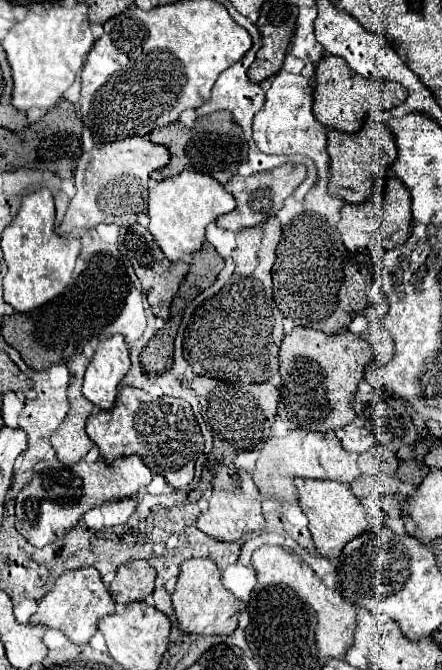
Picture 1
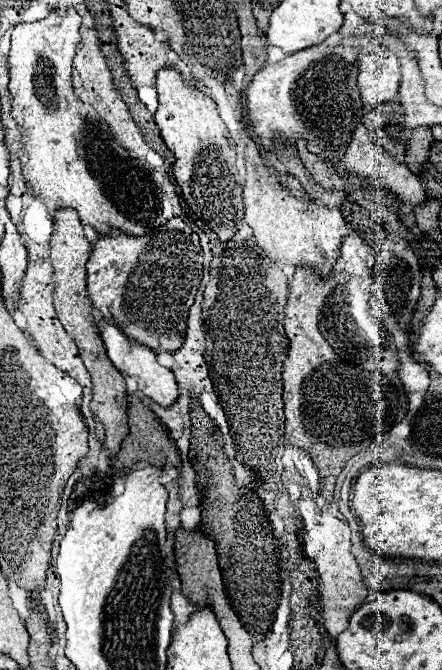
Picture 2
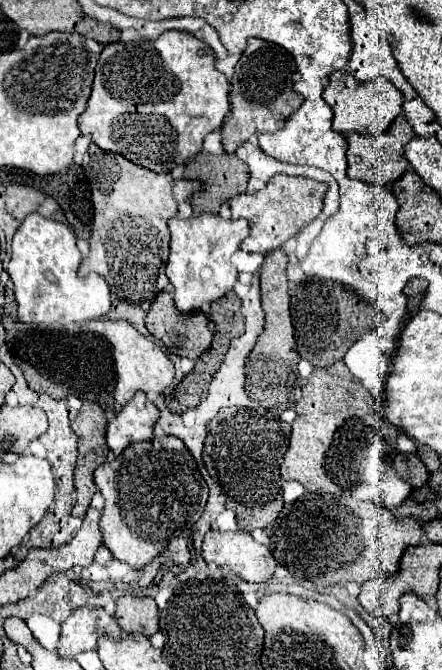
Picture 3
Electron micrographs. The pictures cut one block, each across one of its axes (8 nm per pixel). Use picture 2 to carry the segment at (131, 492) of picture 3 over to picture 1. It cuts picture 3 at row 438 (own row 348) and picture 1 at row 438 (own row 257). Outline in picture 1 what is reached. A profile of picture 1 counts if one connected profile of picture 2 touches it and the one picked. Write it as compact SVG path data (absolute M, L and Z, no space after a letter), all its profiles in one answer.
M124 386L116 398L114 408L96 410L88 416L86 434L100 448L100 456L106 462L114 462L118 456L140 454L154 472L162 474L176 490L186 488L194 478L194 462L204 450L204 438L194 418L192 406L182 398L162 396L152 398L148 392Z

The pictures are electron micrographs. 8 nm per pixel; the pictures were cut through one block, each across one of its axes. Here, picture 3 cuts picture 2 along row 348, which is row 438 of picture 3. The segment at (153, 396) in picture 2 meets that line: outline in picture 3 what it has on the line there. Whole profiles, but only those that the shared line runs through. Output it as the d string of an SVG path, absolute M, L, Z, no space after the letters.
M136 394L136 398L132 398L132 402L128 402L128 406L124 406L124 410L108 422L108 448L118 456L128 446L150 440L158 418L160 410L146 398L146 394Z

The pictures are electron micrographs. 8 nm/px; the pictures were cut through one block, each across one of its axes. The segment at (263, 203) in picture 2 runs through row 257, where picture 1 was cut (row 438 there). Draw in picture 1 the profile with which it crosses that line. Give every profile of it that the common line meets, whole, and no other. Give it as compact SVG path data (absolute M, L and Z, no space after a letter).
M290 430L284 438L272 436L264 442L264 448L260 450L258 464L256 464L252 478L254 478L254 484L258 486L260 492L276 496L276 498L296 500L296 488L292 486L294 476L352 482L356 476L360 476L356 460L358 460L358 456L346 452L334 432Z

